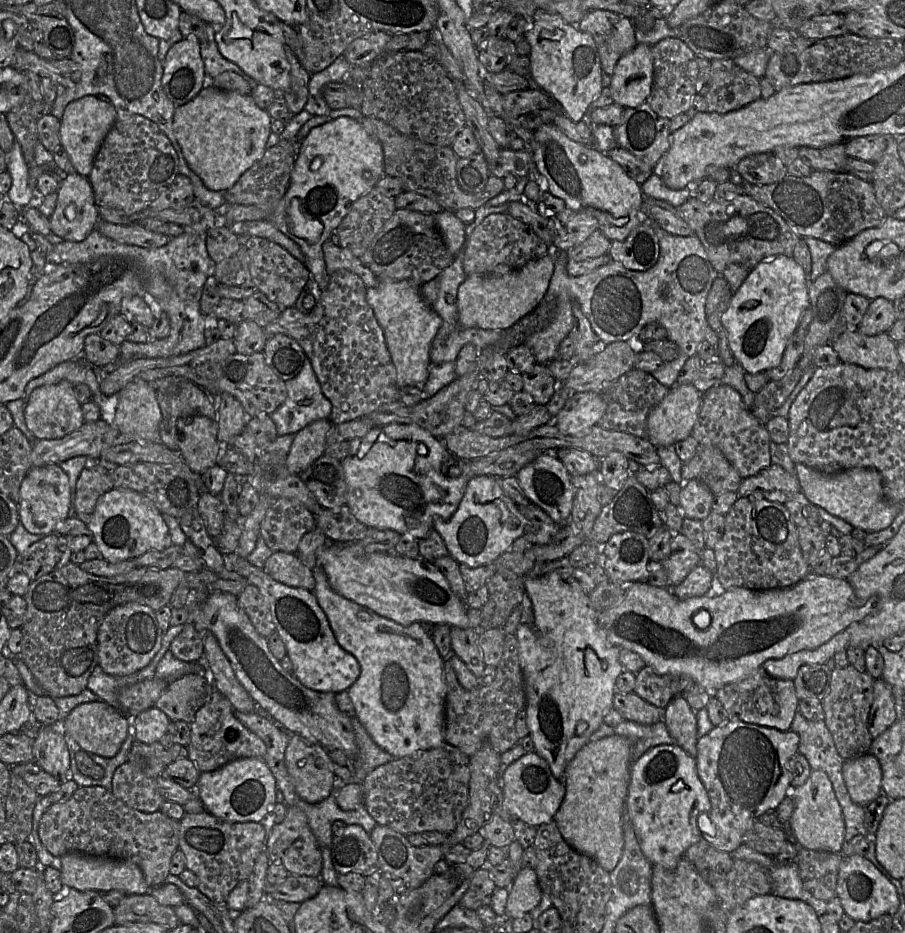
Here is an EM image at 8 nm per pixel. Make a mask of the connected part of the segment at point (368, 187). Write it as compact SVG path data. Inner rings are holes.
M339 117L312 128L298 144L289 187L284 198L271 215L267 215L256 206L226 205L225 210L222 210L220 223L232 227L247 221L269 220L301 248L305 256L304 265L313 279L318 282L322 291L327 287L330 277L324 261L323 243L329 240L332 233L336 233L336 229L348 213L351 205L376 187L384 175L384 155L381 144L365 130L360 120Z

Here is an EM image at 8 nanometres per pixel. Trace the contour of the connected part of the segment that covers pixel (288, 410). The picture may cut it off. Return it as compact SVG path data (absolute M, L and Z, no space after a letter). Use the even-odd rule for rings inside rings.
M307 357L299 374L285 381L285 386L286 399L270 414L279 436L296 434L316 420L330 418L331 402L323 394Z

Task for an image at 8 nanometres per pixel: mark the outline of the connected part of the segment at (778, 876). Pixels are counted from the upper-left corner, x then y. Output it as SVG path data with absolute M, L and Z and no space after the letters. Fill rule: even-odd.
M745 844L733 851L731 856L733 859L756 862L765 868L770 876L772 895L802 900L810 905L818 916L827 913L827 902L816 899L804 889L796 862L779 865L773 857L758 853Z

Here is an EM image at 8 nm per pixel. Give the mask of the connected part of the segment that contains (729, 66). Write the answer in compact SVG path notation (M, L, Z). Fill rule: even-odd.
M732 59L711 60L711 87L705 95L708 112L725 114L761 98L760 79L739 67Z

